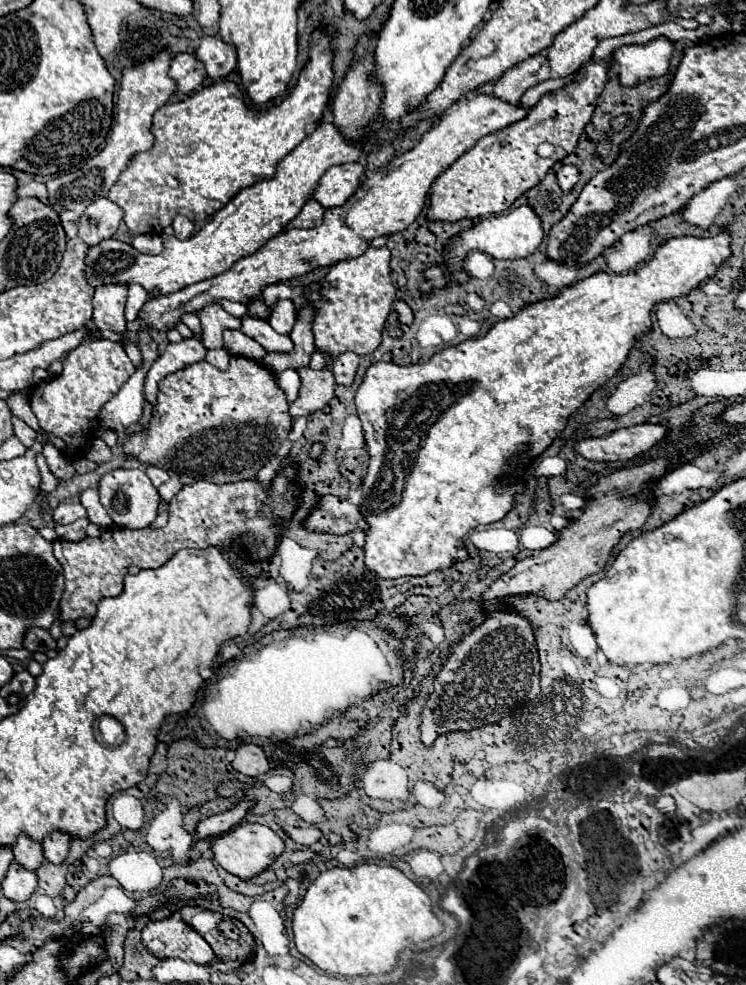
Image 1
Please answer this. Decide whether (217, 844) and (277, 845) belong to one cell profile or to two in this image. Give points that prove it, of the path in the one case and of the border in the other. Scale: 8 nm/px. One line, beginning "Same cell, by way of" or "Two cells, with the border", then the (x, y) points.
Same cell, by way of (246, 850)

